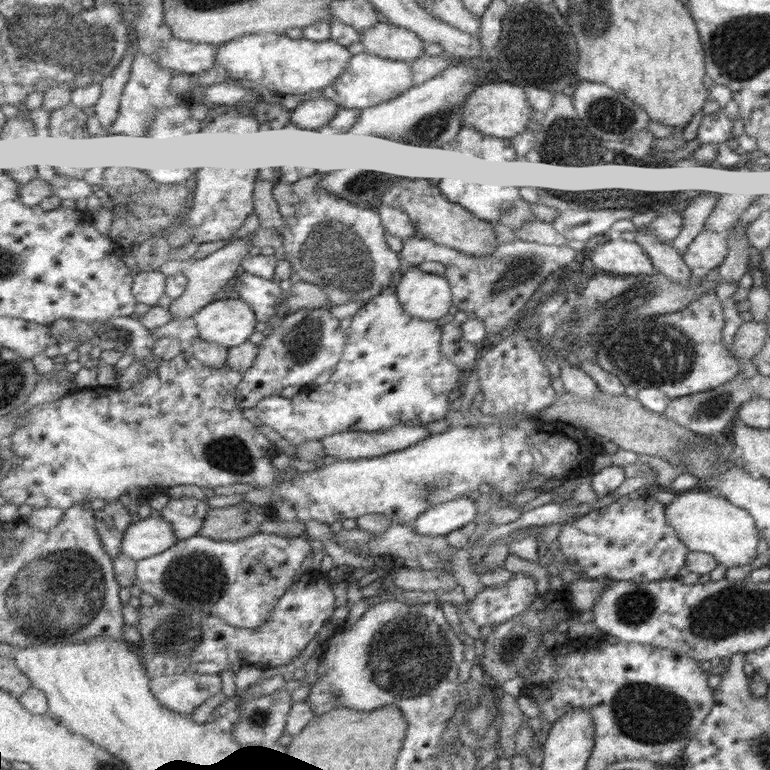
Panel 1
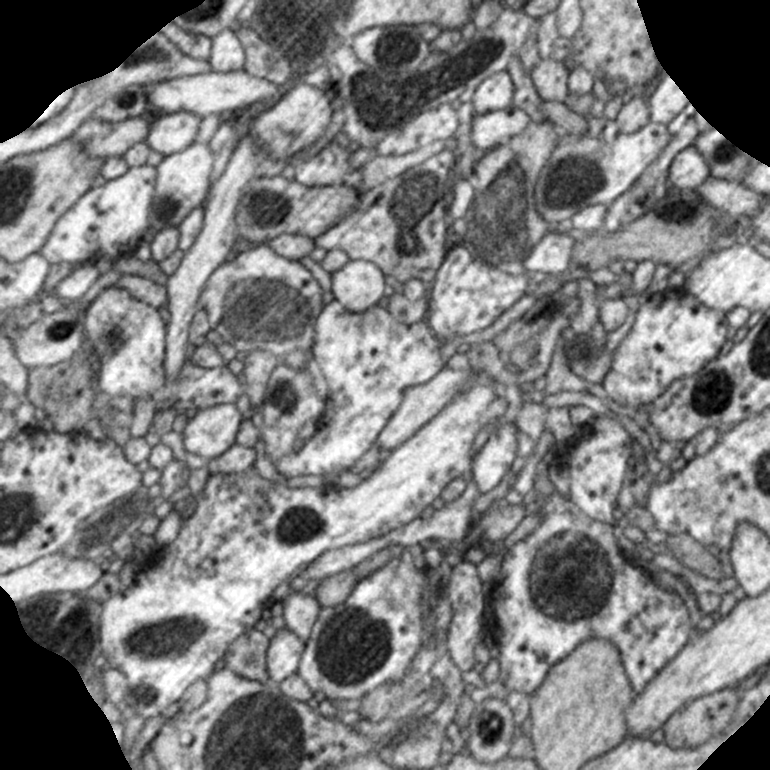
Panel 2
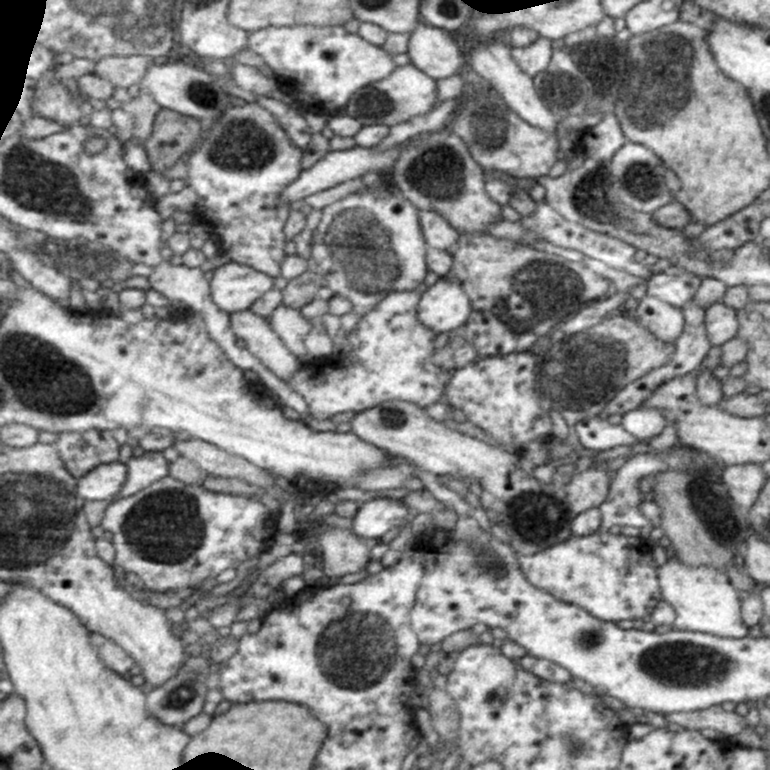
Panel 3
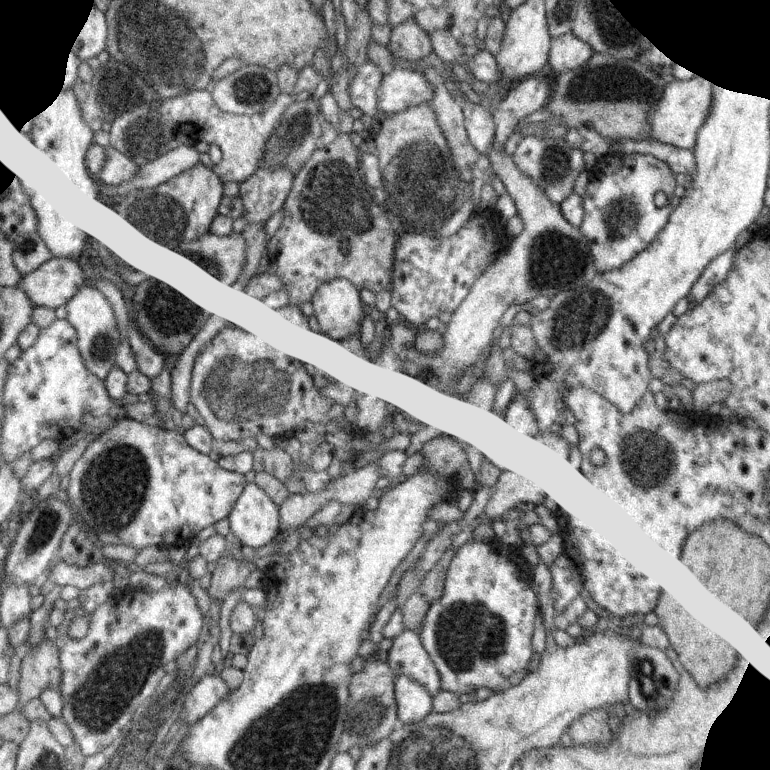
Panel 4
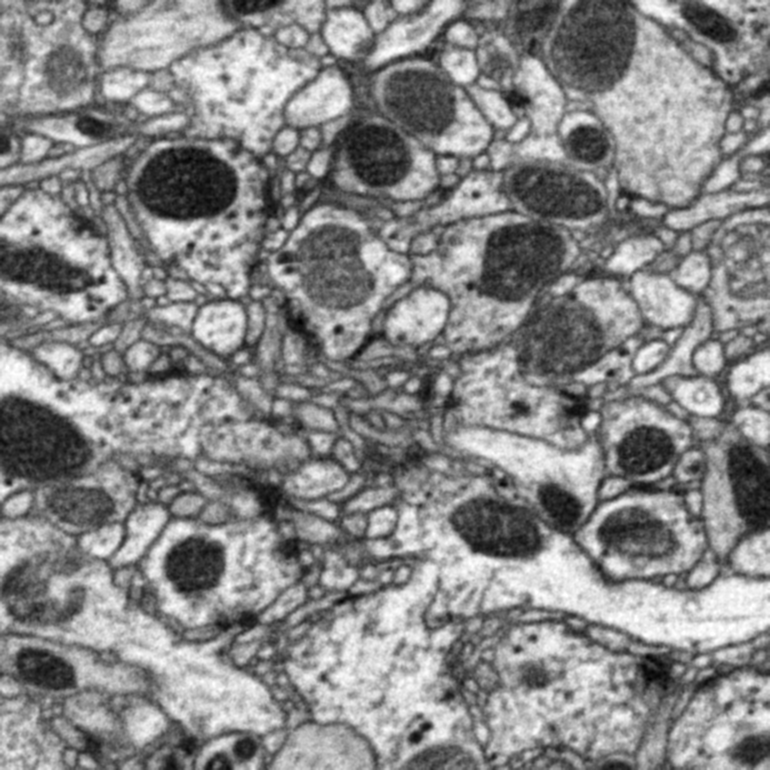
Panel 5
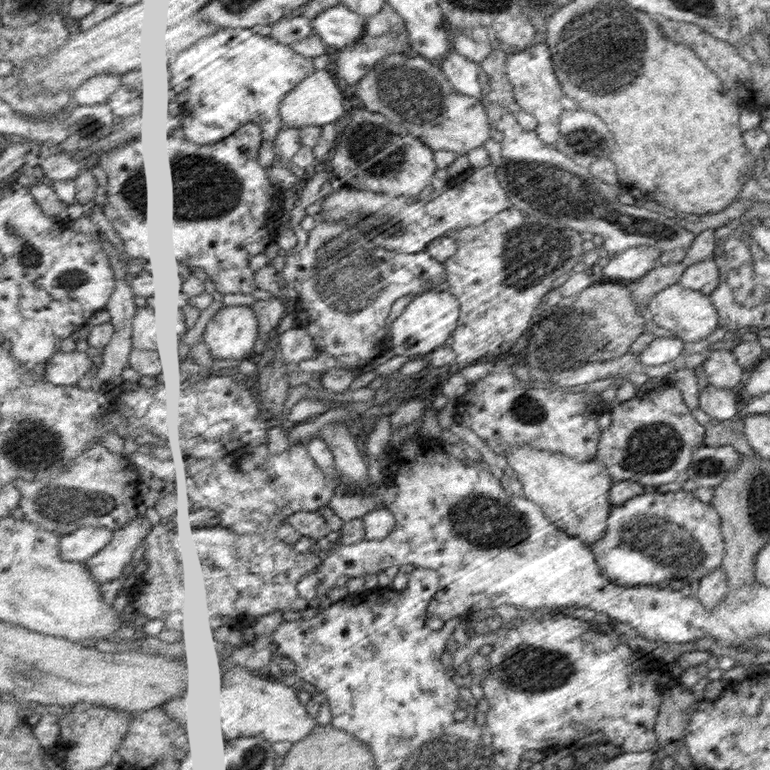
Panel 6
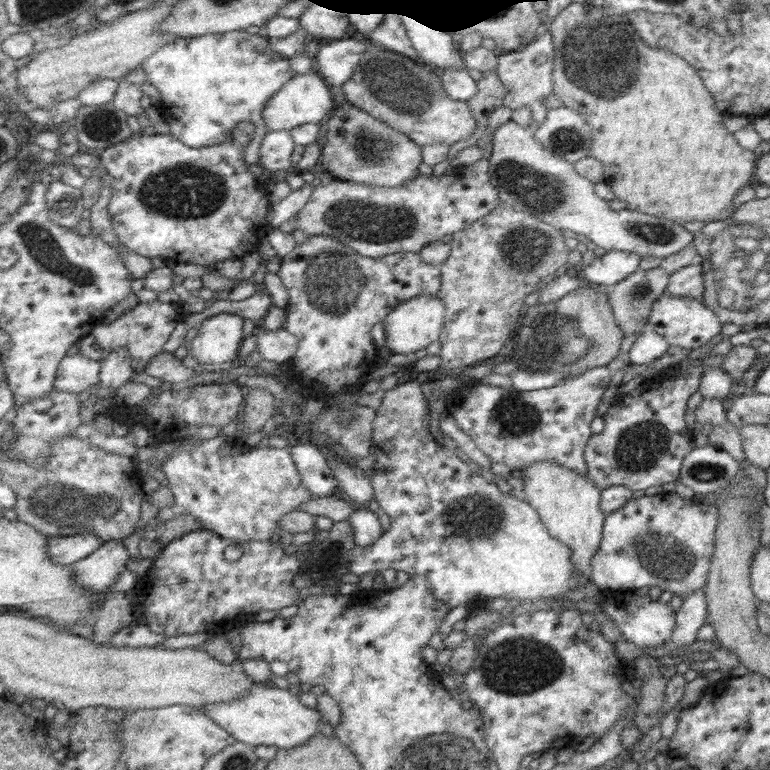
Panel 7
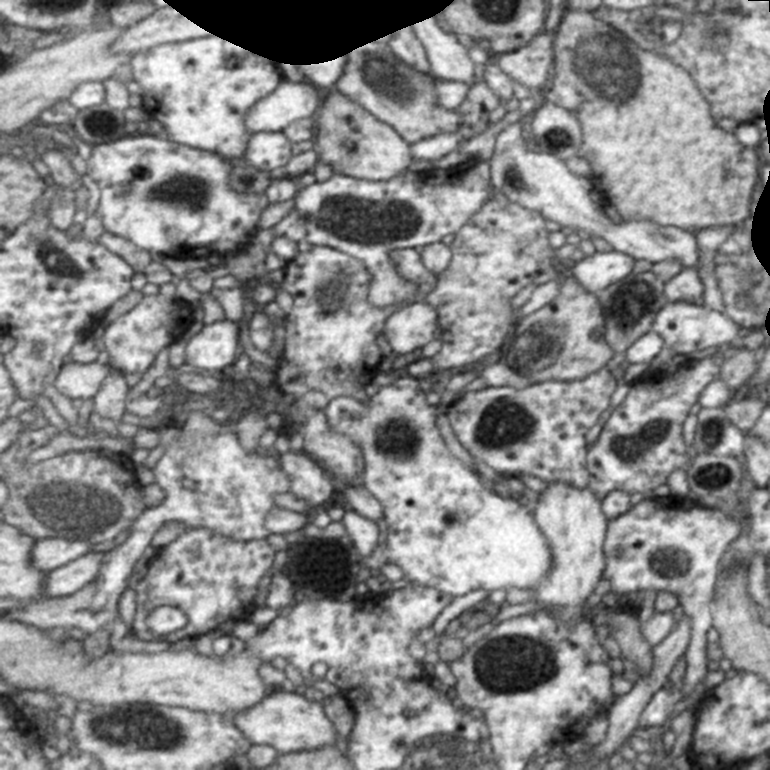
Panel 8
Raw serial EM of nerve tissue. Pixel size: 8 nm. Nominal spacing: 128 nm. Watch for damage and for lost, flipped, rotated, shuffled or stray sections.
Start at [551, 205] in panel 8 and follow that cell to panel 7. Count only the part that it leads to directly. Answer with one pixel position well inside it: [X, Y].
[529, 179]

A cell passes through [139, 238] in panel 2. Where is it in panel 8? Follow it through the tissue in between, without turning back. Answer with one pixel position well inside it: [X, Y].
[203, 90]

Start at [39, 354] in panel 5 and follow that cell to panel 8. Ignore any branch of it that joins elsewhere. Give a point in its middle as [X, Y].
[79, 381]

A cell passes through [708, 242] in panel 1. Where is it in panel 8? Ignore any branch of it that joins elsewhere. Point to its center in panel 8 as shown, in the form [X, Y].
[686, 286]

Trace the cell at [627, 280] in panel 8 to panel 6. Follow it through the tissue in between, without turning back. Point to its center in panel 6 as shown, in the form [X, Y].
[659, 277]

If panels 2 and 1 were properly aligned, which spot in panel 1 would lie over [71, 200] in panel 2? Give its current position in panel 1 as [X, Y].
[256, 26]

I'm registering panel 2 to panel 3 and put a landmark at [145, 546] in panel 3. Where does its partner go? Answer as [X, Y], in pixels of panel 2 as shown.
[354, 673]

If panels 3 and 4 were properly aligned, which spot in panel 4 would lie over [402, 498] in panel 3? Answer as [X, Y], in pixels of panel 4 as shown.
[508, 379]

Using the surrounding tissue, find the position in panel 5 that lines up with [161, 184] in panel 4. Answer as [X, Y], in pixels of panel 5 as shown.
[464, 96]

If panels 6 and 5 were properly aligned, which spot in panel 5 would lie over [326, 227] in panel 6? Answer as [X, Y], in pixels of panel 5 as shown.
[316, 227]

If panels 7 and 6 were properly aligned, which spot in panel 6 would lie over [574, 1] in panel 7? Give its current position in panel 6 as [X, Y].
[579, 1]

